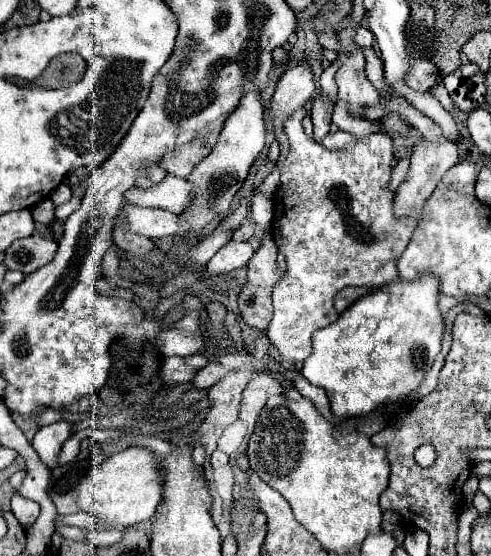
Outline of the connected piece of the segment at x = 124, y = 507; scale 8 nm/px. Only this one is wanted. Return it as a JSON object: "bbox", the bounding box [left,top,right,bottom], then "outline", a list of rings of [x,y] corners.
{"bbox":[75,447,161,529],"outline":[[[129,447],[91,469],[75,489],[77,505],[83,513],[97,515],[103,521],[103,527],[127,529],[153,519],[157,505],[161,503],[161,473],[157,471],[155,455],[149,449]]]}

